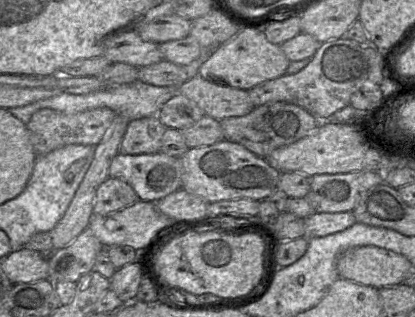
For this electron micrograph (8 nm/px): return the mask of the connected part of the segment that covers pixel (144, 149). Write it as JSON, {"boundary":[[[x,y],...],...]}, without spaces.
{"boundary":[[[157,115],[131,120],[120,144],[124,154],[153,154],[161,151],[166,127]]]}

